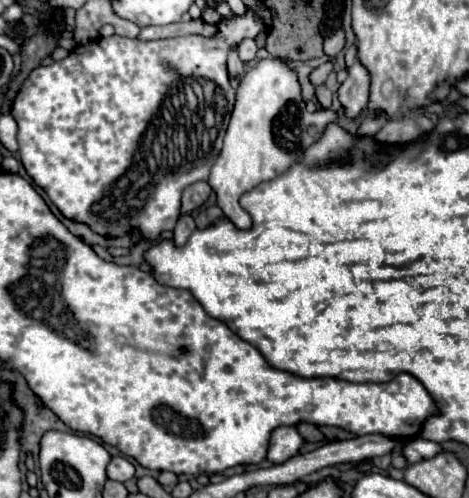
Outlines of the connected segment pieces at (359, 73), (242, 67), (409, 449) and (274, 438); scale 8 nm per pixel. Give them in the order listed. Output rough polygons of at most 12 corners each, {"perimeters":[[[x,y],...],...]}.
{"perimeters":[[[360,62],[338,88],[346,118],[356,120],[368,104],[370,78]],[[234,48],[228,56],[228,76],[240,78],[246,64]],[[412,440],[402,446],[402,456],[414,464],[440,452],[440,444]],[[294,426],[270,436],[268,460],[282,464],[296,456],[302,436]]]}

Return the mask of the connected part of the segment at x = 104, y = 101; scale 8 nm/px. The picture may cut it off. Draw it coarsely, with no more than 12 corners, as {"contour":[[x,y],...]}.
{"contour":[[114,34],[30,72],[10,112],[68,220],[150,242],[234,110],[214,36]]}

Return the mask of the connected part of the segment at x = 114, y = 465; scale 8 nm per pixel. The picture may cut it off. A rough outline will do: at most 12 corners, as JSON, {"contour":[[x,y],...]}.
{"contour":[[114,456],[106,468],[110,480],[134,478],[134,466]]}

